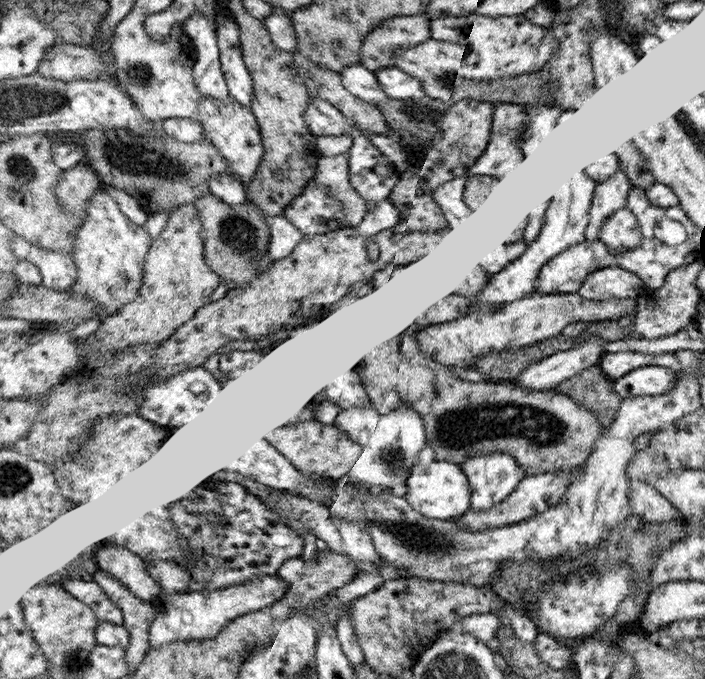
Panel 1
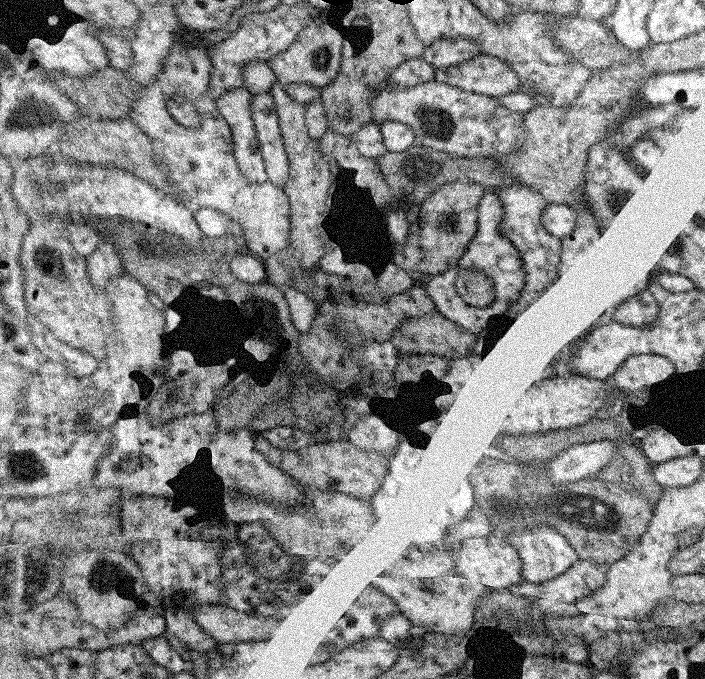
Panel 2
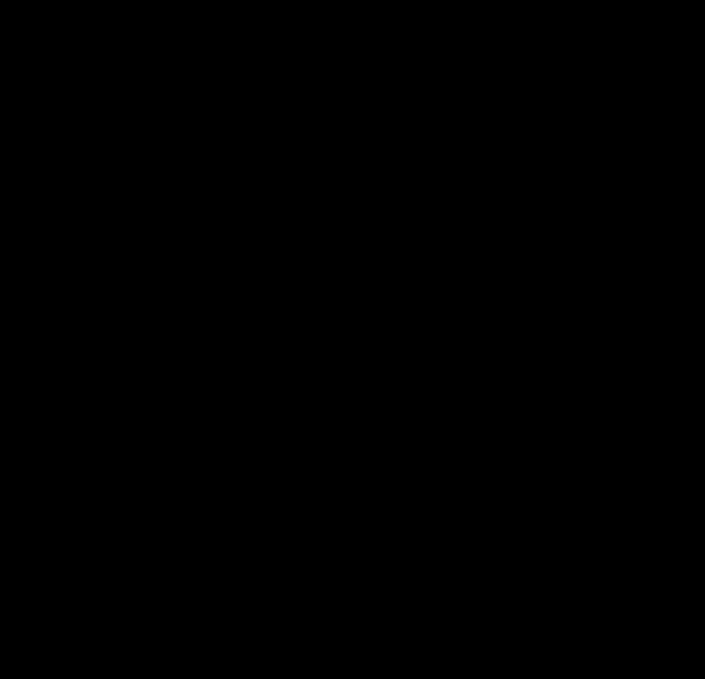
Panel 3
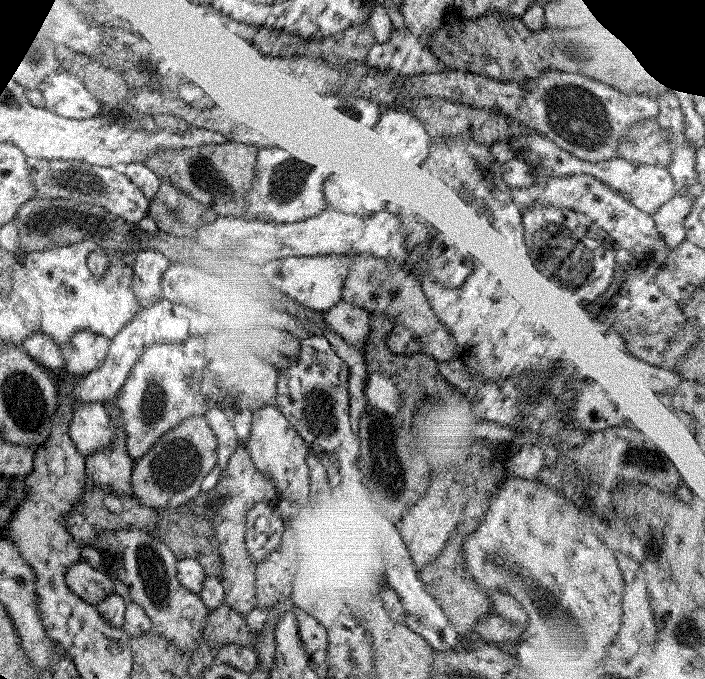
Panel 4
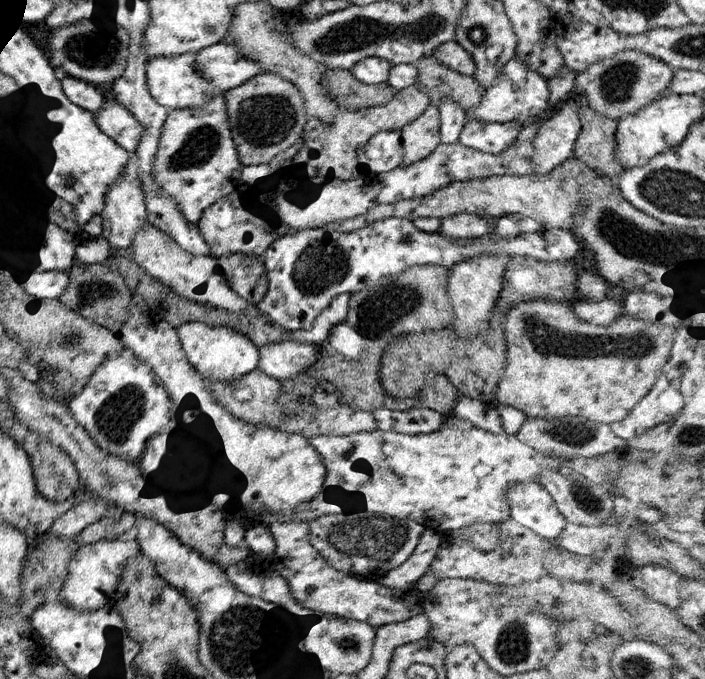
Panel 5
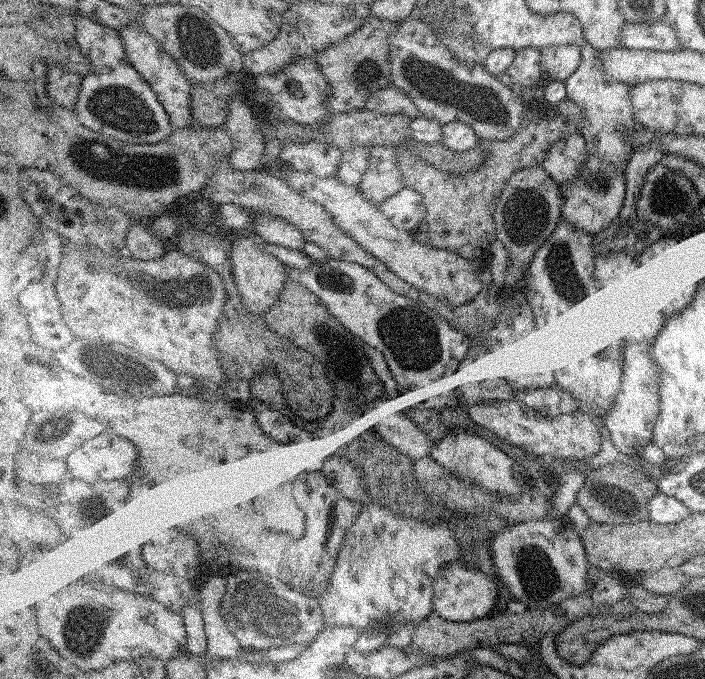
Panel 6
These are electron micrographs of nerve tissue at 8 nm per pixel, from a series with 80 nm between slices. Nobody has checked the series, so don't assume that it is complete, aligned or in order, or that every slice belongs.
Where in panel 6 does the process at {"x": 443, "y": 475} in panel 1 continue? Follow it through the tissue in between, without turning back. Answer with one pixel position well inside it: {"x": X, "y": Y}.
{"x": 458, "y": 594}

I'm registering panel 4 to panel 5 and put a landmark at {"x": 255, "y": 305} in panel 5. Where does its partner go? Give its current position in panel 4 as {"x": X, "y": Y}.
{"x": 296, "y": 337}

